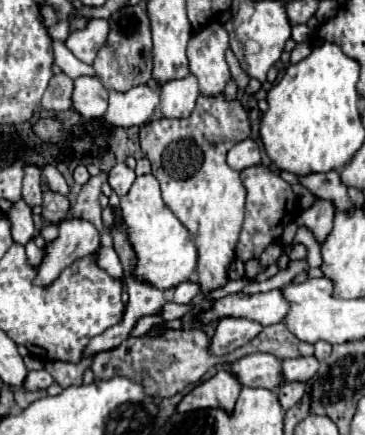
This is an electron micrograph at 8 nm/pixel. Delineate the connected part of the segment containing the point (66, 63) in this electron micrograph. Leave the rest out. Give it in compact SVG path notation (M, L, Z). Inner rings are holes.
M53 41L53 55L55 55L55 65L57 65L65 75L69 75L71 79L77 79L77 77L81 77L81 75L95 77L95 71L91 69L91 65L79 61L79 59L65 47L65 41Z

